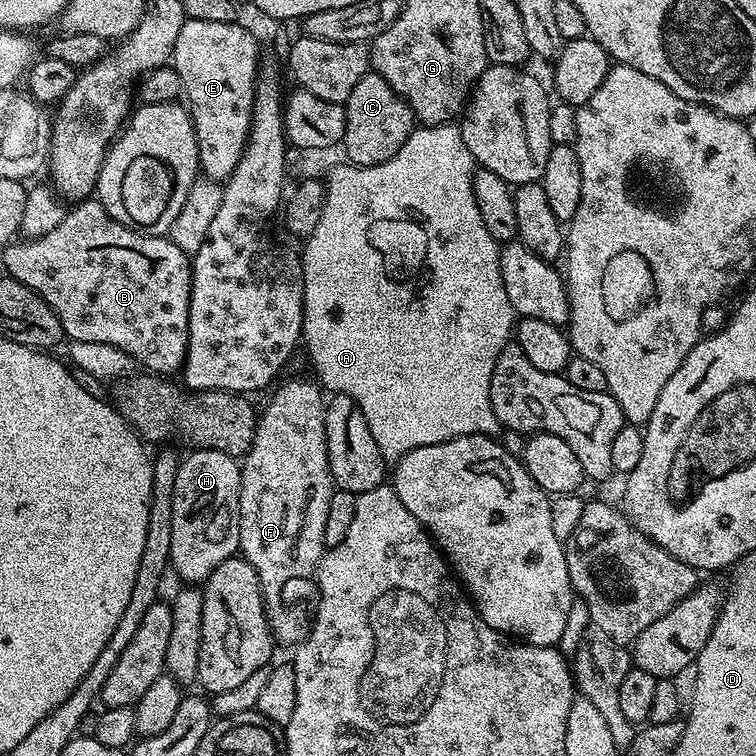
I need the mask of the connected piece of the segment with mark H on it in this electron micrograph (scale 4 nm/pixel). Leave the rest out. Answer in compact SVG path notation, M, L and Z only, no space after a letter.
M197 448L189 451L189 456L185 455L180 462L180 469L174 478L174 494L172 495L172 505L174 506L174 526L170 526L170 568L174 573L181 576L181 581L189 585L196 586L208 579L208 575L222 562L226 562L232 556L237 555L240 550L240 470L241 465L237 457L227 456L222 450L217 448Z

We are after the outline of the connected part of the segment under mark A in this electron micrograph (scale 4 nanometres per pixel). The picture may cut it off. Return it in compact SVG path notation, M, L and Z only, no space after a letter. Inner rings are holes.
M455 123L433 124L431 126L417 127L411 134L410 138L406 138L406 142L402 142L402 150L398 150L398 154L394 154L394 158L390 158L381 164L374 166L360 167L359 164L351 162L343 162L332 173L329 174L328 180L324 184L324 209L320 215L318 226L314 226L311 236L303 241L304 252L299 253L302 274L304 275L304 325L302 335L302 348L308 351L308 360L312 363L315 379L318 381L321 389L327 390L332 394L349 396L354 398L354 402L358 406L358 410L362 410L362 418L366 418L366 426L370 426L370 434L374 437L374 442L378 442L378 450L382 450L385 461L395 462L403 458L407 452L414 450L418 446L430 446L431 444L441 444L447 440L453 440L459 436L490 436L499 437L502 432L502 425L498 422L498 418L494 414L494 406L490 402L490 378L494 374L494 362L498 362L498 354L502 354L502 350L509 344L510 337L514 332L514 313L510 304L510 299L506 296L506 289L503 286L502 270L499 269L500 249L501 245L490 234L490 230L486 230L486 222L482 222L482 214L478 214L478 202L474 198L474 186L472 185L472 177L474 175L474 161L470 150L466 150L466 142L462 142L462 134L459 127Z

